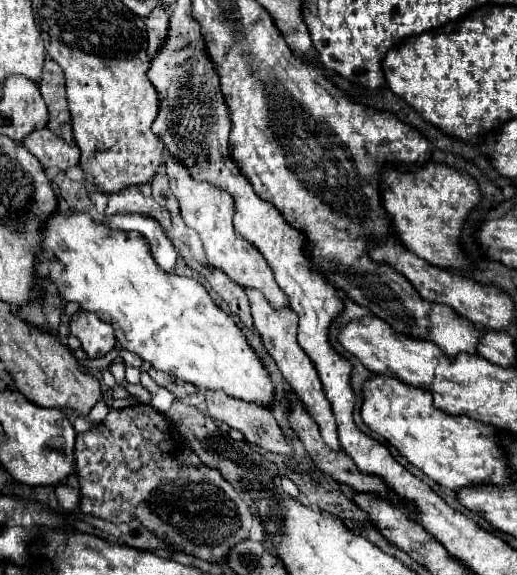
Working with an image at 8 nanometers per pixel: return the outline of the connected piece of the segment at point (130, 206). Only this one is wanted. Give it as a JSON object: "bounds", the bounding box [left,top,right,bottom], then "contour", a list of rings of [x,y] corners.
{"bounds":[106,189,170,227],"contour":[[[124,189],[120,195],[108,195],[106,213],[144,213],[154,217],[162,227],[170,227],[166,207],[160,207],[152,197],[144,197],[138,189]]]}

